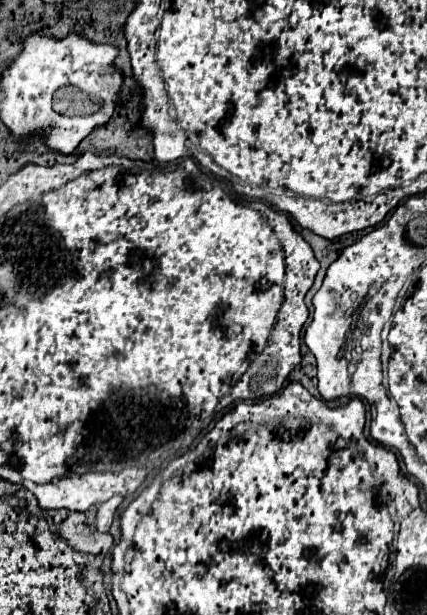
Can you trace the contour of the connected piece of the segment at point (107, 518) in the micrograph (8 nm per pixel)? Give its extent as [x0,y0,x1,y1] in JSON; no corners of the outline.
[96,495,124,533]

